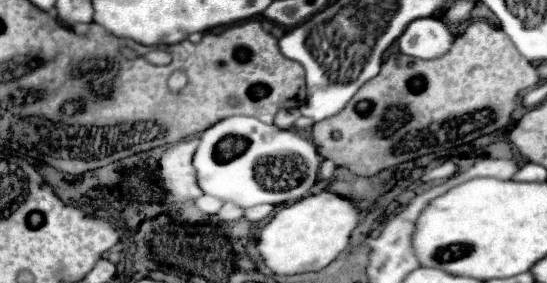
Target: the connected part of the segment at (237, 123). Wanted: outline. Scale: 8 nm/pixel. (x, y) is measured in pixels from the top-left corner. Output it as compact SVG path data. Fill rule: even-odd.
M230 116L204 130L196 154L192 158L192 166L196 170L196 182L200 190L222 202L234 202L240 208L248 208L256 204L276 206L276 204L304 198L316 182L316 172L320 162L322 156L316 152L316 146L310 140L298 136L292 130L282 130L274 124L268 126L258 118L250 118L250 116Z

